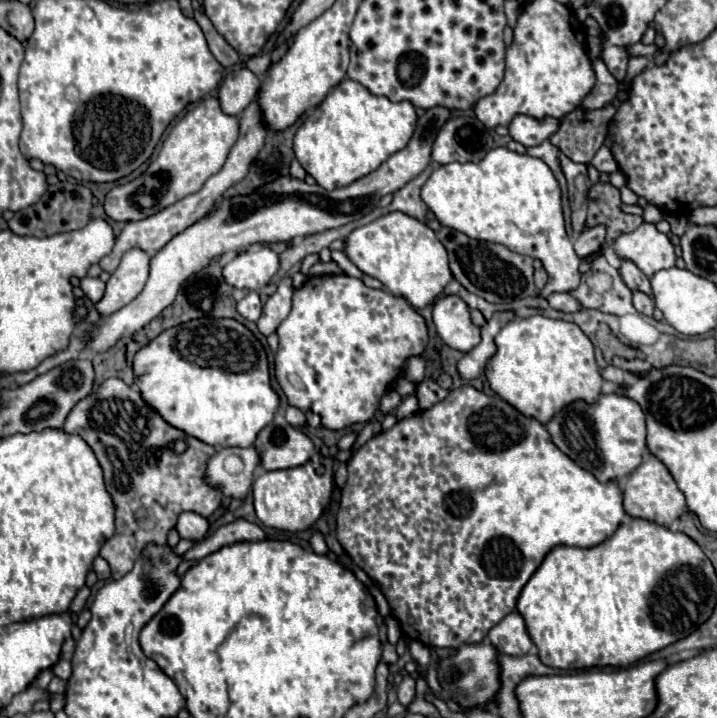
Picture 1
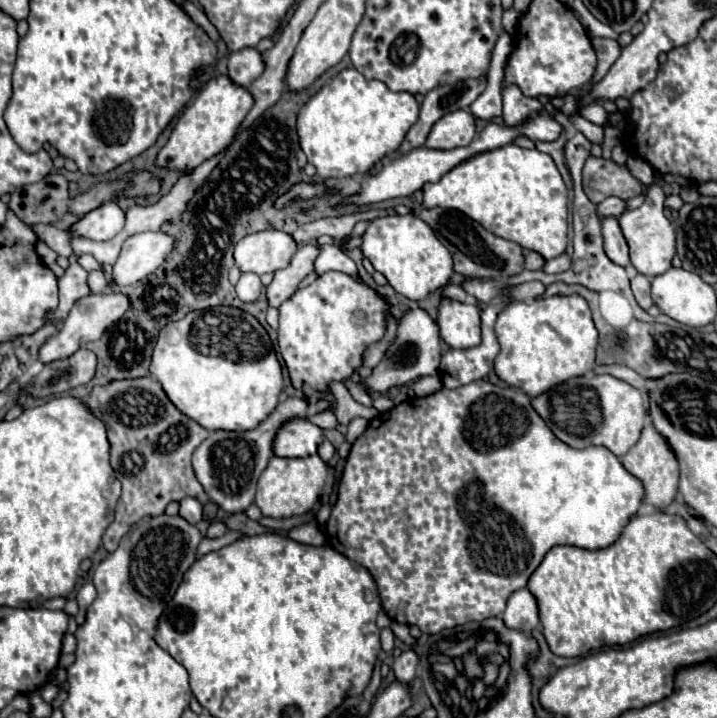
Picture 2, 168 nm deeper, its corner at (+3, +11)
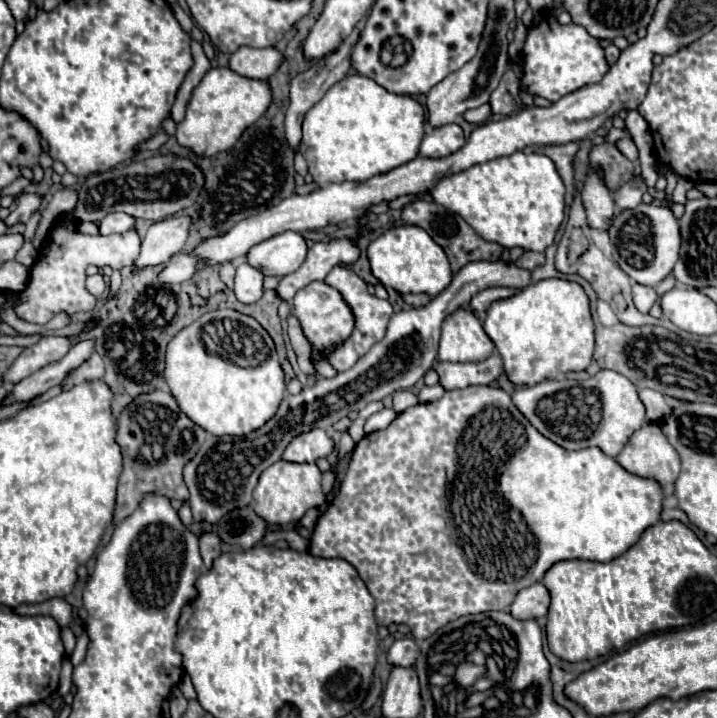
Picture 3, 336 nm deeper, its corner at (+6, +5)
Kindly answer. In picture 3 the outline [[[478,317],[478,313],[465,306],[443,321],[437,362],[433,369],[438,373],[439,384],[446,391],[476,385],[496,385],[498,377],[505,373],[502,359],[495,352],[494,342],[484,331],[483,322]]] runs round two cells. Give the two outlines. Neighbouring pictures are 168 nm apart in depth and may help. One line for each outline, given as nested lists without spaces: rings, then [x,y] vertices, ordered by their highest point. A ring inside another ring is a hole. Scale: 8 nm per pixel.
[[[460,307],[443,321],[437,360],[478,363],[495,352],[494,342],[484,331],[478,313]]]
[[[494,352],[493,355],[478,363],[451,363],[437,360],[435,365],[433,365],[433,369],[438,373],[439,384],[446,391],[465,389],[466,387],[476,385],[496,385],[495,382],[498,377],[505,373],[502,359],[497,352]]]

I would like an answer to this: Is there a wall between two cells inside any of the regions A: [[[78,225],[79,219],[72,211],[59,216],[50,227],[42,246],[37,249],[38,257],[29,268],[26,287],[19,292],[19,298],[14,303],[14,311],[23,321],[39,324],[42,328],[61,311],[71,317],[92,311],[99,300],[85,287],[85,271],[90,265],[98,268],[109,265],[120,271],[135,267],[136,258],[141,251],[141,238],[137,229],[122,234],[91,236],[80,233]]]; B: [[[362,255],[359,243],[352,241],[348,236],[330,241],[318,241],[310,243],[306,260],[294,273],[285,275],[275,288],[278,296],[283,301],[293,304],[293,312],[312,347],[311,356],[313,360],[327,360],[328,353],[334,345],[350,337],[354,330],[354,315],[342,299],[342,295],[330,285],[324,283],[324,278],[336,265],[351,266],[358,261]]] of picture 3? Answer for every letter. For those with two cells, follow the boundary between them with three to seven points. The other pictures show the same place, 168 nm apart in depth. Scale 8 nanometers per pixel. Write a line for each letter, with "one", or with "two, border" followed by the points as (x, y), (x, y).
A: one
B: two, border (323, 280), (314, 280), (302, 286), (293, 295), (291, 302)

